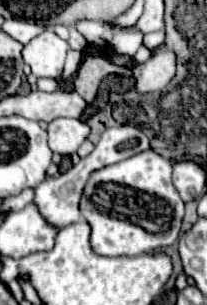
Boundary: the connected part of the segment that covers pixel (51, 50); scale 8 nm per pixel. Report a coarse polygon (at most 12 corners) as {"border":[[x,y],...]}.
{"border":[[46,30],[24,46],[36,78],[60,78],[68,42]]}

